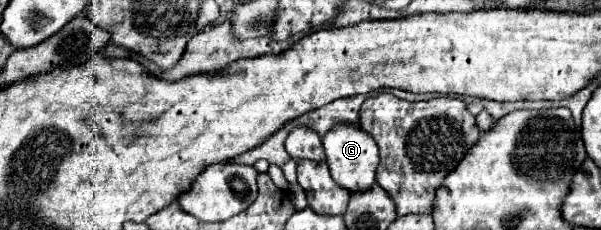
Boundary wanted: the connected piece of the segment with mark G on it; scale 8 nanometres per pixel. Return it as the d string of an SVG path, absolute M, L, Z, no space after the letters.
M336 124L330 128L330 132L324 134L322 138L324 152L326 152L326 162L330 166L332 178L346 190L356 192L356 190L366 190L372 188L376 182L376 168L380 162L380 150L376 140L364 132L358 124Z

